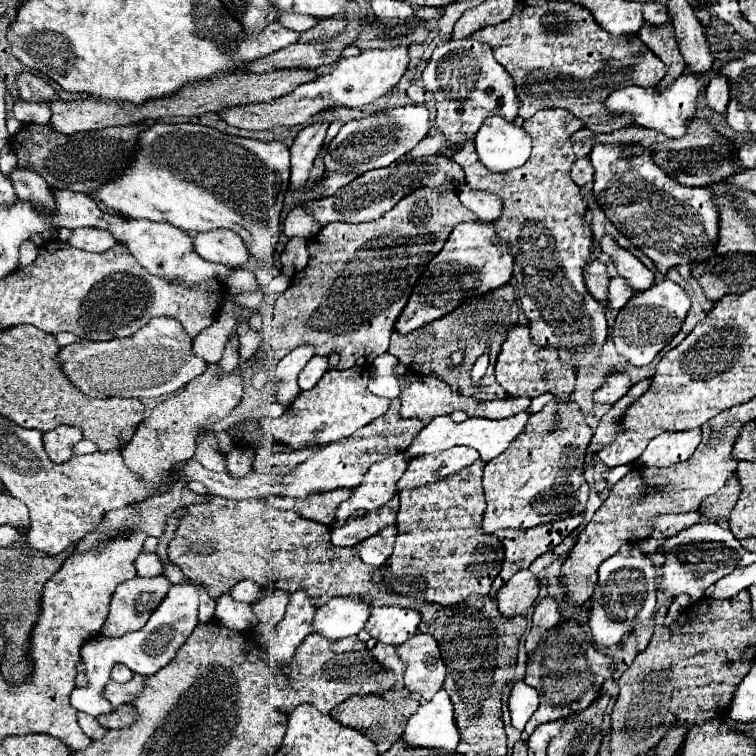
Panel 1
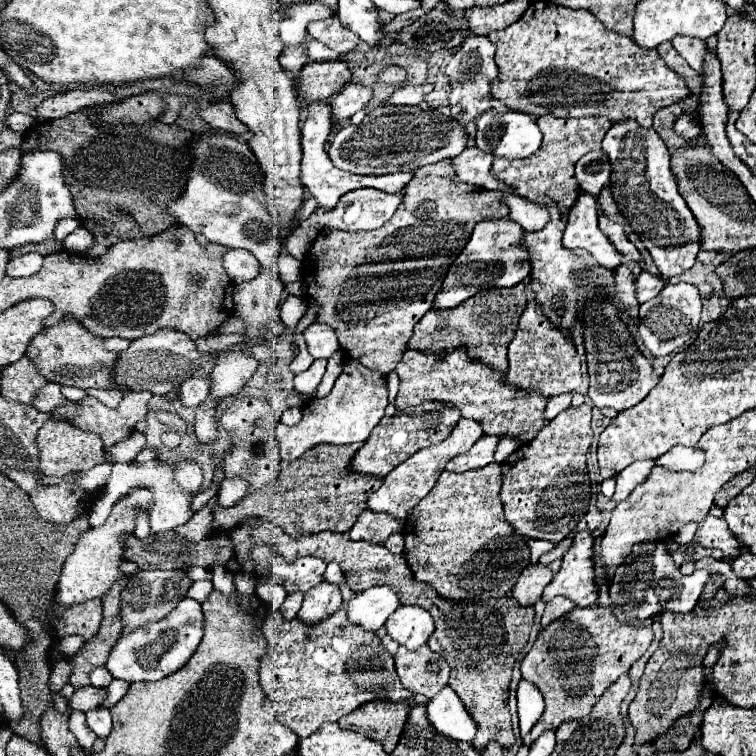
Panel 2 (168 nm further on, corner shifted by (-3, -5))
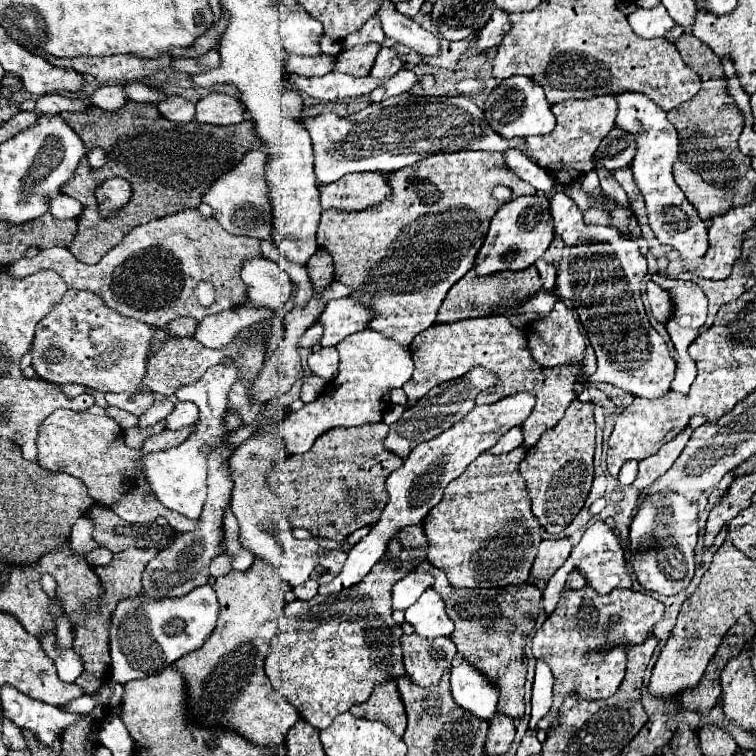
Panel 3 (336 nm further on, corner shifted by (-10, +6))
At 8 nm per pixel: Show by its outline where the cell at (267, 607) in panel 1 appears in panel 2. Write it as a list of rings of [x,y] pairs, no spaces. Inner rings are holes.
[[[294,592],[294,594],[288,594],[286,596],[286,600],[284,600],[282,608],[280,608],[280,614],[284,616],[284,620],[296,618],[296,612],[300,610],[302,600],[304,600],[304,594],[300,594],[300,592]]]

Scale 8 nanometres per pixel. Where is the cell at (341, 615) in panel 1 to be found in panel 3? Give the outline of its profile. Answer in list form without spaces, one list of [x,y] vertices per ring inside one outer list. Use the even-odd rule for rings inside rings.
[[[409,573],[401,581],[393,585],[391,591],[391,601],[393,601],[393,611],[397,609],[407,609],[409,605],[419,599],[419,595],[433,585],[433,577],[429,573]]]

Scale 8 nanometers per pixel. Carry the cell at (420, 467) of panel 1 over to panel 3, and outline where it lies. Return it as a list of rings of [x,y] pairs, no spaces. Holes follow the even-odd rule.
[[[513,427],[513,429],[509,429],[507,433],[503,433],[503,435],[499,437],[499,441],[497,441],[491,449],[487,449],[485,453],[489,453],[489,455],[509,453],[509,451],[513,451],[515,447],[519,447],[521,443],[523,443],[523,433],[521,433],[521,427]]]

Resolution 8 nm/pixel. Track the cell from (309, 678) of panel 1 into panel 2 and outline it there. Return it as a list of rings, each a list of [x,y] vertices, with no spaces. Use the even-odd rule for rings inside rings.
[[[344,608],[332,614],[324,624],[300,624],[300,620],[280,620],[278,612],[270,612],[264,621],[262,632],[266,636],[267,654],[260,662],[260,682],[278,720],[292,728],[300,738],[316,732],[324,722],[336,722],[340,716],[354,712],[364,702],[372,700],[408,700],[412,694],[402,686],[392,654],[382,646],[380,638],[374,632],[364,632],[360,626],[348,620]]]

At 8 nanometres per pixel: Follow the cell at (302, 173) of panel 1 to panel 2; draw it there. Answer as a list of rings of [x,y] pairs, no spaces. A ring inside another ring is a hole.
[[[348,84],[340,94],[336,94],[336,98],[332,100],[332,112],[338,118],[334,124],[338,122],[346,122],[352,114],[356,114],[358,110],[362,110],[372,98],[372,88],[360,86],[360,84]]]

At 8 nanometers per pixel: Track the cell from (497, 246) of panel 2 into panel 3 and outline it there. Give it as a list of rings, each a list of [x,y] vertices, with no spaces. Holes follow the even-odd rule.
[[[527,195],[517,197],[513,201],[507,201],[491,219],[487,237],[475,257],[473,271],[479,277],[499,273],[499,271],[521,271],[533,265],[543,253],[549,249],[553,241],[553,229],[551,219],[547,215],[547,195]]]

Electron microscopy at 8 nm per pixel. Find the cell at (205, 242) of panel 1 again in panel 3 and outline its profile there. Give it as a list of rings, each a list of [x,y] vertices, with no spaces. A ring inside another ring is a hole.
[[[251,257],[243,261],[241,275],[249,291],[251,303],[269,309],[281,309],[293,293],[293,283],[289,275],[267,257]]]

